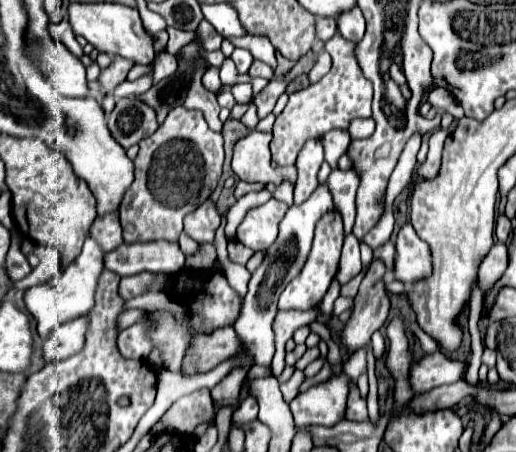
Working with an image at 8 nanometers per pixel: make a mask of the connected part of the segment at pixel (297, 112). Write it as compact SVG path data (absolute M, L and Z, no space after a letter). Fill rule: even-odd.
M341 35L331 37L325 43L325 51L333 55L331 71L321 81L289 95L287 107L273 125L271 157L277 165L293 165L299 149L307 139L319 139L323 133L331 129L347 129L349 123L357 117L371 117L373 87L361 75L357 59L353 57L353 49L353 41L347 41Z

